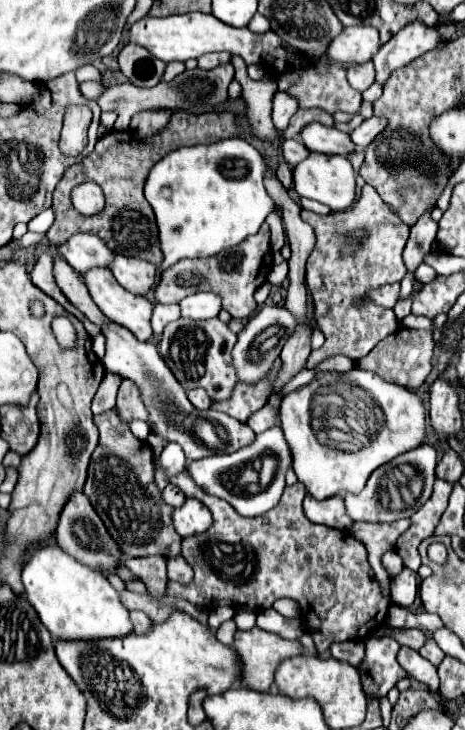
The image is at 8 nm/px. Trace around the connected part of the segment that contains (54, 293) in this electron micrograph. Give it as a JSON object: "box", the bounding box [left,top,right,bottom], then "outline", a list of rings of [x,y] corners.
{"box":[30,252,101,336],"outline":[[[49,252],[41,254],[30,273],[31,282],[33,282],[39,290],[43,290],[47,296],[51,296],[53,300],[57,300],[57,302],[67,310],[67,312],[71,312],[73,316],[77,316],[77,318],[83,322],[85,330],[87,330],[91,336],[99,334],[99,332],[101,332],[101,330],[99,330],[99,326],[95,326],[91,320],[87,320],[87,318],[85,318],[79,310],[75,310],[75,308],[73,308],[73,304],[63,296],[63,292],[61,292],[61,290],[59,290],[59,286],[55,284],[55,278],[53,278],[51,268],[53,268],[53,258],[51,258],[51,254],[49,254]]]}

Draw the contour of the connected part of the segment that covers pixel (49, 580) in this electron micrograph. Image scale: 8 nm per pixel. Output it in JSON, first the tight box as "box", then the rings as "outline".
{"box":[23,544,133,642],"outline":[[[39,544],[23,568],[25,598],[39,614],[53,642],[123,638],[133,632],[129,610],[121,604],[119,592],[99,572],[71,560],[57,544]]]}

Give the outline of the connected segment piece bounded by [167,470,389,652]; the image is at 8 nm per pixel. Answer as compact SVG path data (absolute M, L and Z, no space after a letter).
M187 470L169 482L177 484L187 498L197 498L213 514L213 526L205 536L193 536L183 542L183 558L191 564L195 576L187 586L167 584L167 596L187 600L199 608L209 606L251 606L267 610L279 598L297 600L301 614L311 630L317 652L329 650L337 640L367 638L387 616L389 600L383 598L373 570L365 558L365 546L345 530L333 530L313 524L303 514L303 484L285 486L283 496L265 516L245 518L231 504L195 488Z

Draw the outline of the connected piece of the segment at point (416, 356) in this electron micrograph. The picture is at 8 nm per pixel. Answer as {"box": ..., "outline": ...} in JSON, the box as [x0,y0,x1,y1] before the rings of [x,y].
{"box":[357,328,435,388],"outline":[[[399,328],[397,332],[393,332],[391,336],[387,336],[385,340],[381,340],[367,358],[357,362],[357,368],[363,370],[371,370],[377,376],[381,376],[387,382],[393,384],[401,384],[405,388],[419,388],[425,378],[431,372],[431,358],[433,358],[433,348],[435,342],[431,338],[429,330],[409,330],[409,328]]]}

